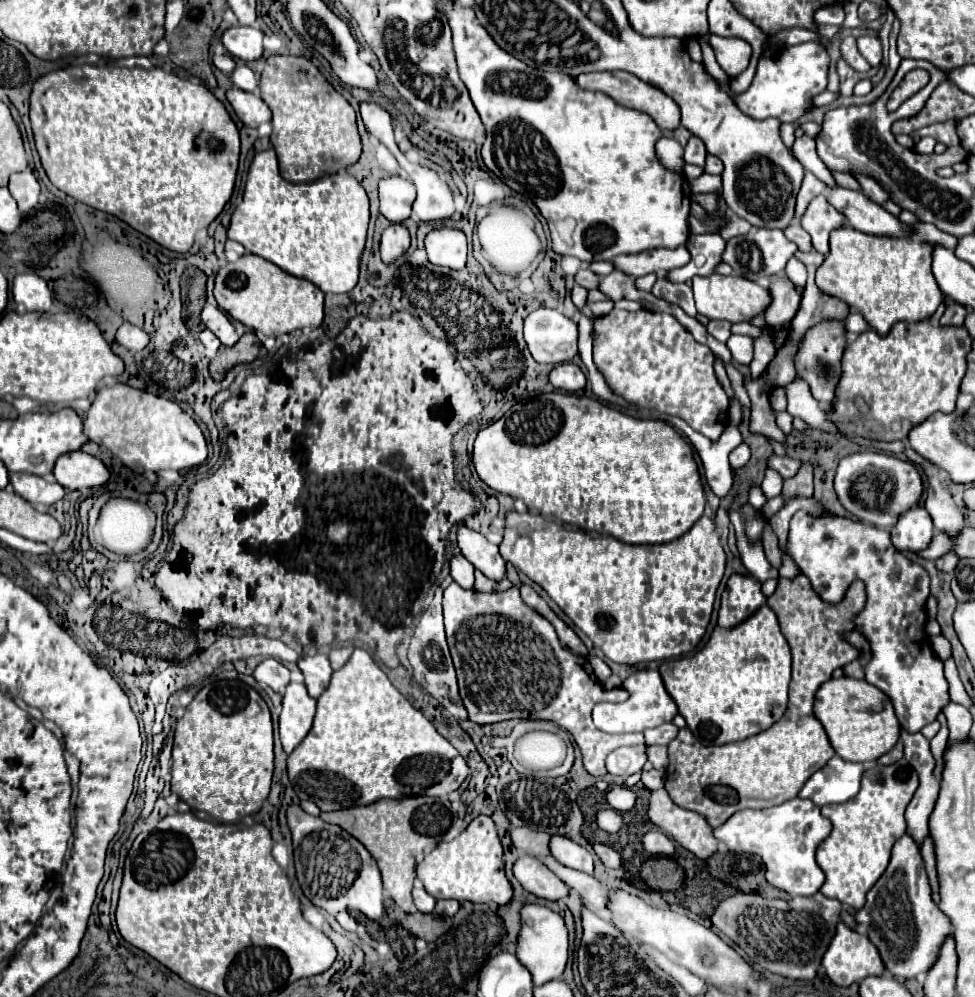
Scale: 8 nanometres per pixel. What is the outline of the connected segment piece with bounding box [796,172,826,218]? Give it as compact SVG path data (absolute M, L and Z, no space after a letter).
M806 172L804 180L802 180L802 188L798 192L798 202L796 202L796 218L800 218L800 214L804 214L804 210L808 208L808 202L822 194L826 190L826 184L820 182L812 172Z

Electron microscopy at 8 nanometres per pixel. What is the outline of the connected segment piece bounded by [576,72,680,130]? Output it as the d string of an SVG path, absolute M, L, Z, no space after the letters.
M590 72L590 74L580 74L576 78L576 82L586 90L600 90L600 92L608 94L624 108L632 108L632 110L640 110L640 112L648 114L662 130L676 130L680 126L678 104L670 96L666 96L662 90L638 80L630 72Z

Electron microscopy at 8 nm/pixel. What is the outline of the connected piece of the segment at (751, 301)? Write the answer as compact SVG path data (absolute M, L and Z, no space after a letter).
M710 274L706 278L694 278L692 288L694 288L698 312L708 316L710 320L728 320L732 324L752 320L752 318L764 314L764 310L772 304L772 296L770 296L768 288L764 288L752 280L740 278L740 276Z

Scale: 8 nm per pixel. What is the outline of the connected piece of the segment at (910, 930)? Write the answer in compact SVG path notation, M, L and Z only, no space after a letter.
M904 834L892 848L888 870L866 896L864 908L856 912L856 922L868 928L870 942L878 948L884 968L894 978L916 978L928 972L940 954L940 946L952 934L952 924L932 902L932 890L922 864L920 848Z

